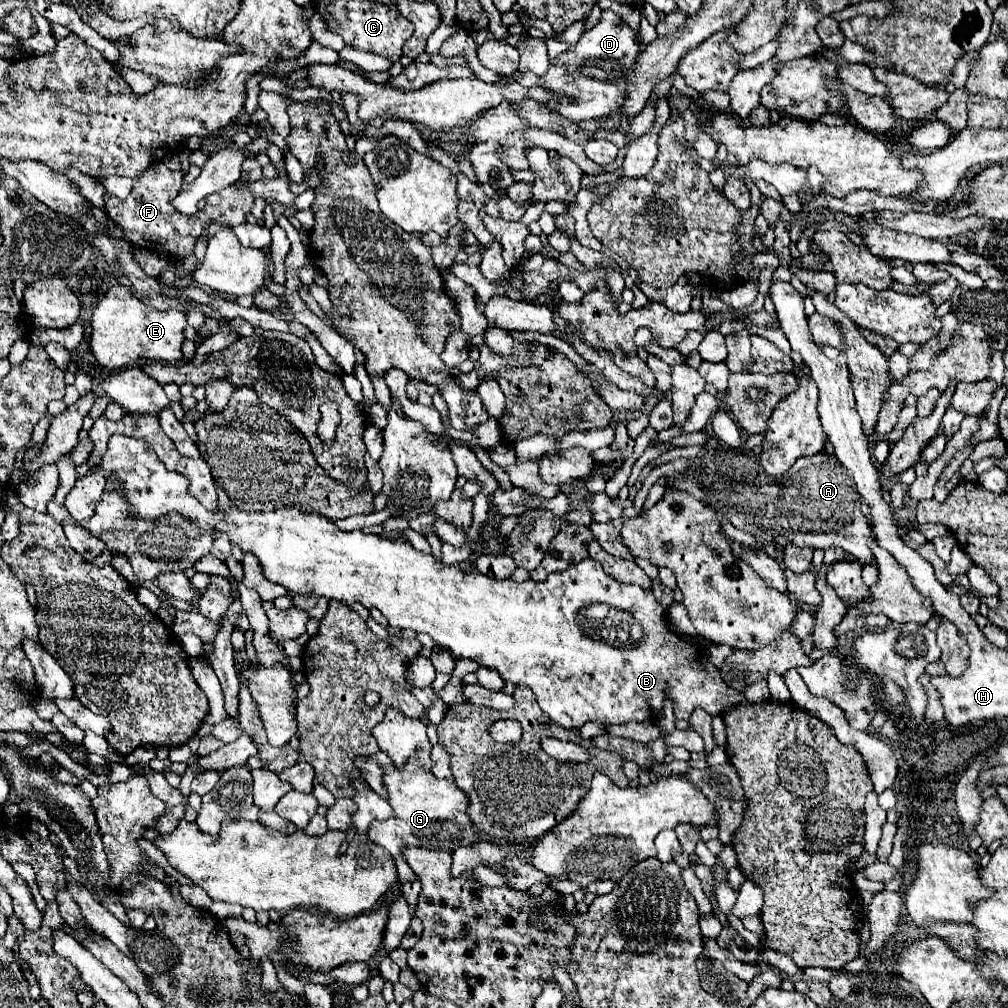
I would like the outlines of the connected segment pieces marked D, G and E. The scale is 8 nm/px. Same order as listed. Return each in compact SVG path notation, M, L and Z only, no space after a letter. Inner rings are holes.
M602 11L600 21L592 29L584 31L580 41L570 45L568 51L552 59L546 75L538 79L540 87L554 93L554 97L548 99L548 109L570 121L608 117L614 111L616 101L626 95L628 75L632 73L634 61L640 51L642 49L634 41L634 31L616 13ZM584 67L590 67L594 75L584 75ZM566 97L572 99L570 105L566 105Z
M408 759L404 767L396 767L396 765L382 767L382 775L388 793L388 803L392 805L394 817L398 821L374 821L368 827L368 839L384 847L392 855L398 867L398 879L402 883L416 879L416 875L410 871L408 863L400 853L404 845L416 845L416 847L440 849L452 853L454 847L472 845L478 841L478 831L474 831L474 825L470 823L470 817L466 813L468 809L466 793L462 793L454 785L454 781L436 779L430 771L420 769L414 759Z
M110 287L108 293L98 301L90 325L90 351L102 367L122 369L128 365L146 363L178 363L184 359L180 343L184 341L182 331L186 327L186 315L180 309L148 309L130 293L130 287Z

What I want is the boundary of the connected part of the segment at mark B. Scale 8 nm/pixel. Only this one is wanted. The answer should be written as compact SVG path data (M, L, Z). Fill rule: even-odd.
M118 433L110 437L108 451L102 455L98 469L88 473L84 479L78 479L74 489L66 495L64 505L76 521L90 519L94 515L100 495L108 489L106 479L110 473L122 481L120 491L134 505L136 517L154 521L168 511L176 511L194 521L200 531L226 533L230 543L240 547L242 553L256 555L262 575L268 581L286 587L290 595L320 595L342 603L360 603L366 609L376 607L388 619L390 627L428 633L436 645L448 649L454 657L466 657L484 667L496 669L504 681L512 681L514 685L528 685L534 691L540 709L564 729L582 727L588 721L608 725L638 721L638 709L652 715L651 720L655 720L662 711L662 701L668 691L676 701L676 719L690 719L696 707L710 711L714 717L724 715L734 707L734 703L742 701L742 695L722 681L720 671L708 661L706 653L702 653L696 643L684 643L682 637L670 629L664 609L650 591L616 581L606 575L602 565L594 559L584 559L562 573L550 573L542 583L530 579L524 583L514 583L510 579L492 581L480 571L462 575L458 565L438 565L432 555L424 555L408 543L390 541L362 531L342 531L330 519L324 519L324 515L304 513L294 505L286 505L276 511L244 511L236 505L230 505L226 513L208 511L194 495L190 495L188 479L168 471L148 443ZM592 603L608 605L608 615L602 619L586 617L582 609Z

